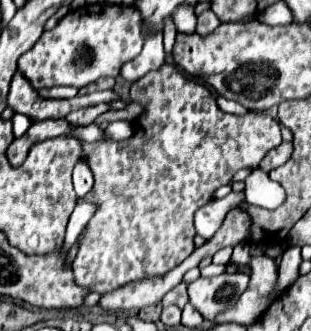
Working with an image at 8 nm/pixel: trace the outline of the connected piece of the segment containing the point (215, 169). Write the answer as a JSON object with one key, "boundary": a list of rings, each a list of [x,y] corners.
{"boundary":[[[166,63],[162,67],[162,71],[152,71],[150,75],[138,79],[132,89],[130,89],[130,97],[132,101],[140,103],[146,111],[136,119],[136,131],[130,139],[126,141],[94,141],[94,143],[86,143],[82,141],[82,153],[80,157],[88,163],[92,175],[94,175],[94,187],[92,191],[84,197],[86,201],[92,201],[98,205],[98,211],[96,215],[90,219],[90,223],[86,225],[86,229],[82,231],[80,235],[80,249],[78,249],[78,255],[74,259],[74,277],[76,277],[76,283],[78,285],[84,285],[84,287],[90,287],[90,291],[98,291],[98,293],[110,293],[118,287],[124,287],[132,281],[140,281],[140,279],[148,279],[148,277],[162,277],[166,275],[170,269],[174,269],[176,265],[180,265],[192,251],[194,251],[194,213],[200,205],[208,203],[212,193],[222,187],[222,185],[228,185],[232,175],[240,169],[258,169],[260,167],[260,161],[264,159],[264,155],[278,147],[282,143],[282,135],[280,135],[280,127],[278,127],[278,121],[272,119],[270,115],[266,113],[252,113],[248,111],[246,115],[230,115],[230,113],[224,113],[218,109],[216,105],[216,97],[210,93],[210,89],[206,85],[200,85],[196,81],[190,81],[186,79],[174,65]]]}

